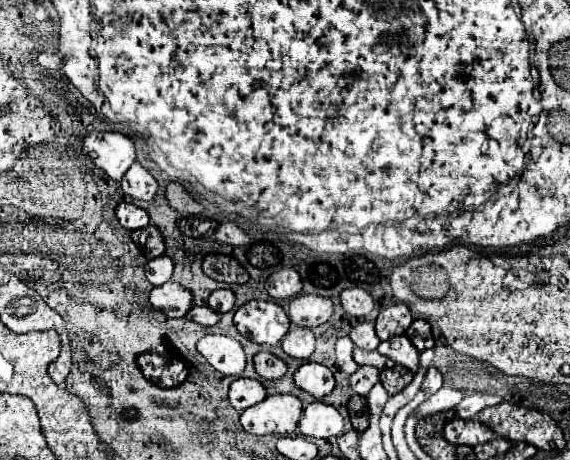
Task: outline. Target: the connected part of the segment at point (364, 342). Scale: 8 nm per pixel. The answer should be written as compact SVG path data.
M359 322L353 330L351 330L351 334L349 334L349 338L353 340L353 344L357 346L357 348L363 348L363 350L377 350L377 346L379 346L379 338L377 338L377 334L375 334L375 322Z

